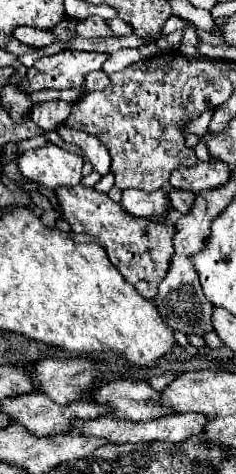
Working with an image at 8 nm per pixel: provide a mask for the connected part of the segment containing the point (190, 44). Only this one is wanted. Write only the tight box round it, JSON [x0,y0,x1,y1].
[179,25,201,57]

